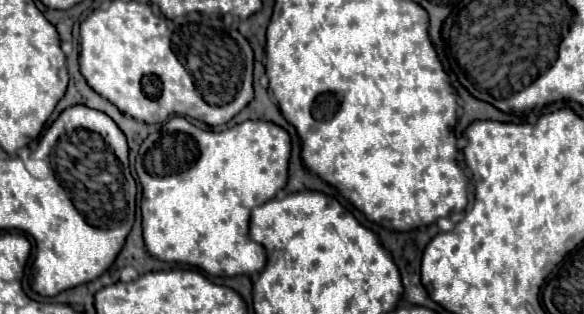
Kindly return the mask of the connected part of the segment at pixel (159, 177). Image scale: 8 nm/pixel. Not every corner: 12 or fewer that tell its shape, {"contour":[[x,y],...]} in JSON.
{"contour":[[170,118],[138,152],[152,256],[260,272],[290,134]]}

